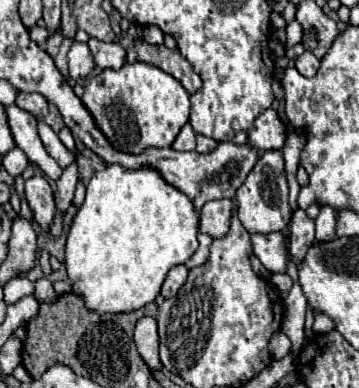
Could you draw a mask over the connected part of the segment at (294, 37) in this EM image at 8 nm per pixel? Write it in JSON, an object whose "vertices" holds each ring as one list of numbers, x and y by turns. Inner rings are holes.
{"vertices":[[291,21,291,23,287,25,287,45,291,47,291,45,299,43,301,37,303,37,303,29,301,29,301,25,299,25,297,21]]}

